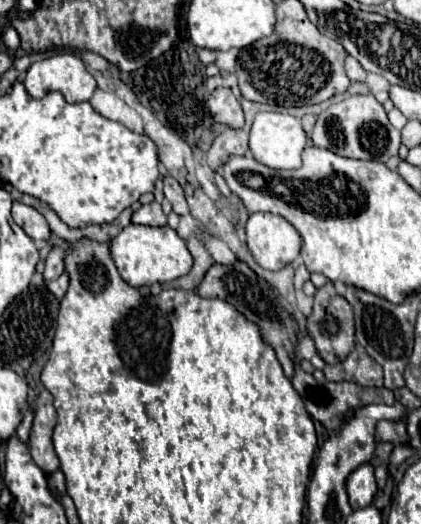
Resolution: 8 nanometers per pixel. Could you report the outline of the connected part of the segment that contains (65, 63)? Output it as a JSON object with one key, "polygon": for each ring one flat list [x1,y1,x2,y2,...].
{"polygon":[[56,54,34,62,24,78,24,86,32,98,48,92,62,92,66,102,86,102,96,90,96,80,86,70,84,62,74,54]]}

